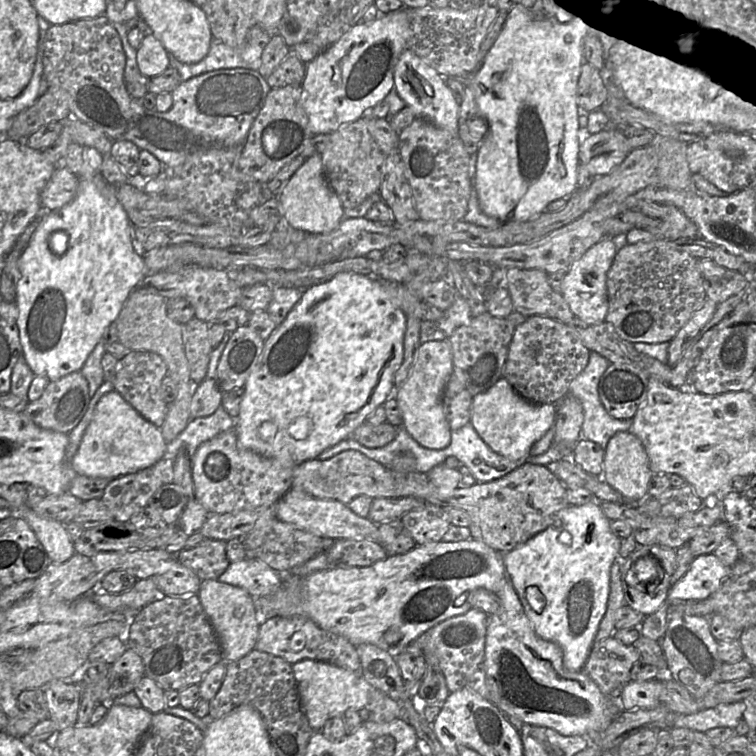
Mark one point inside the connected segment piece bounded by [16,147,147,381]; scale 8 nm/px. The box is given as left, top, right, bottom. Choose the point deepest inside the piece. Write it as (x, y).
(66, 302)

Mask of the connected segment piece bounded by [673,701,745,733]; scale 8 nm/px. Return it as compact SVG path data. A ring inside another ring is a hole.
M743 701L719 704L709 709L690 715L678 715L673 727L684 727L692 731L707 732L716 727L736 728L743 718L745 705Z

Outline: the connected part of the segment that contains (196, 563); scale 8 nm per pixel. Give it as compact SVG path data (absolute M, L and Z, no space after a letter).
M205 539L198 546L177 553L177 560L200 579L218 579L230 561L226 555L226 541Z

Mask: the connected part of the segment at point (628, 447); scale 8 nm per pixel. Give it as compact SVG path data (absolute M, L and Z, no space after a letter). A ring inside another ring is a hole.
M619 432L609 440L602 479L626 501L636 502L648 494L652 475L646 450L633 433Z

